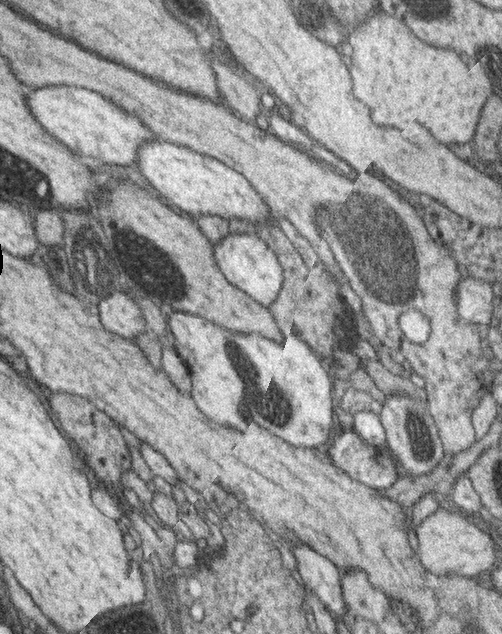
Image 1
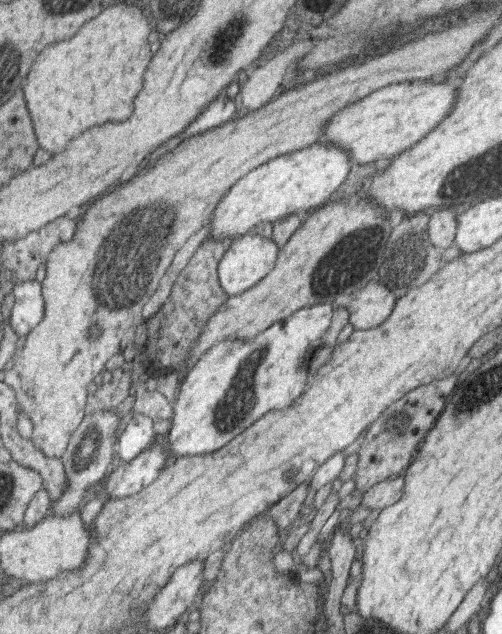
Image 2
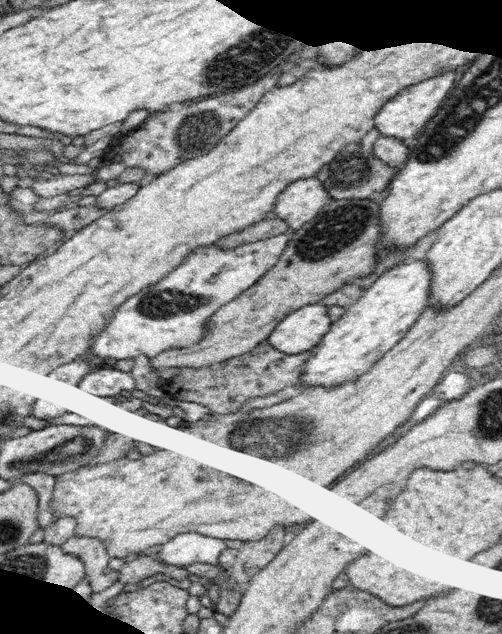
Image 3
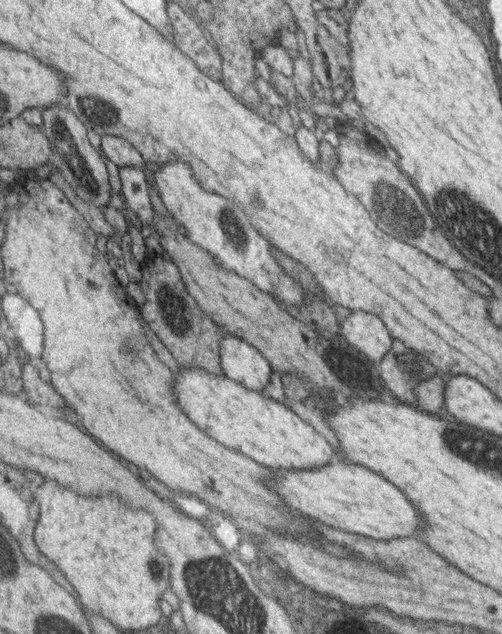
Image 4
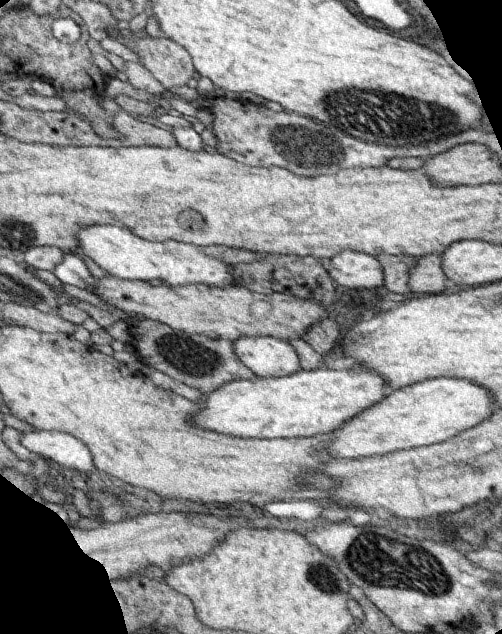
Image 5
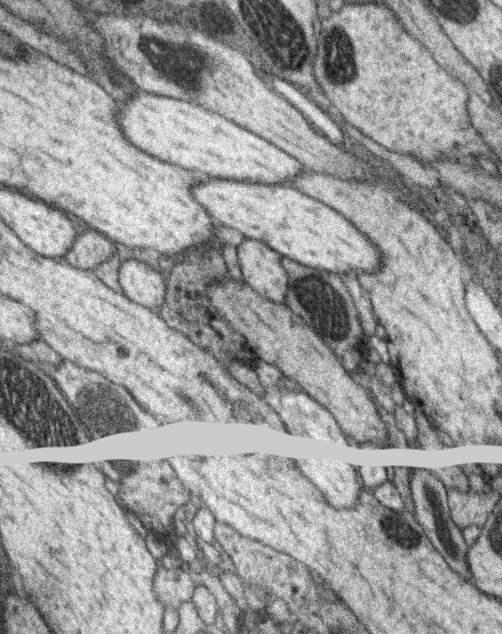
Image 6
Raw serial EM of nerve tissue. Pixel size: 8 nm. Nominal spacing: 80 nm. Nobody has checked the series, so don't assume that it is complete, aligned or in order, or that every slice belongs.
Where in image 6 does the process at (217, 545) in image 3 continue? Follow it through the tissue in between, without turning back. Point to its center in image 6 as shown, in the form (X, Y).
(500, 331)

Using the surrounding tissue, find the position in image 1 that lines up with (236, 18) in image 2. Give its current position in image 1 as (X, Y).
(260, 25)

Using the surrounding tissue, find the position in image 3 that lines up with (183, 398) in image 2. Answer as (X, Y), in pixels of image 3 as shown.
(156, 353)

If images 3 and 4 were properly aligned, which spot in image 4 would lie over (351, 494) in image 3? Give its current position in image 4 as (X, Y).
(96, 464)

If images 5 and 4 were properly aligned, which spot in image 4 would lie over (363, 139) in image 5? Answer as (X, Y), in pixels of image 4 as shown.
(444, 235)

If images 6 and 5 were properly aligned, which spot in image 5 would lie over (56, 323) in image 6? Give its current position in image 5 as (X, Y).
(402, 193)

